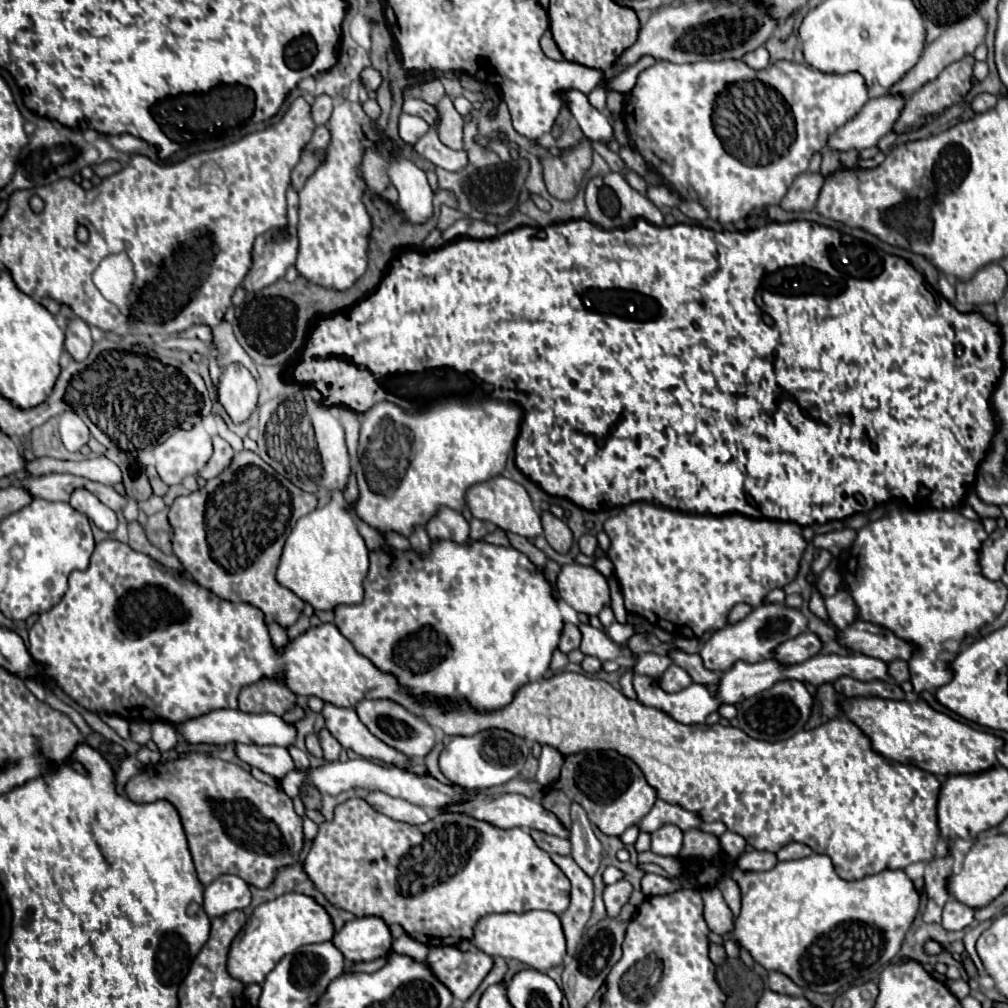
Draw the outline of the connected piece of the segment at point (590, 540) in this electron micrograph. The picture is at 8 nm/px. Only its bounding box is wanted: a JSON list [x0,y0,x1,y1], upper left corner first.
[578,534,598,556]

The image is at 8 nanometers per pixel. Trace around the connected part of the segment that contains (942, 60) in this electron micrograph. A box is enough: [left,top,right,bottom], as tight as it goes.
[890,16,984,98]

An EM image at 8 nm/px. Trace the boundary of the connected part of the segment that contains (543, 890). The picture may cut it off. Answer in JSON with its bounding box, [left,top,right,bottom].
[302,798,570,946]

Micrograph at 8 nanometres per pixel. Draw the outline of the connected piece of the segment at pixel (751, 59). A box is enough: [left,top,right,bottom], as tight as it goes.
[742,48,768,70]

